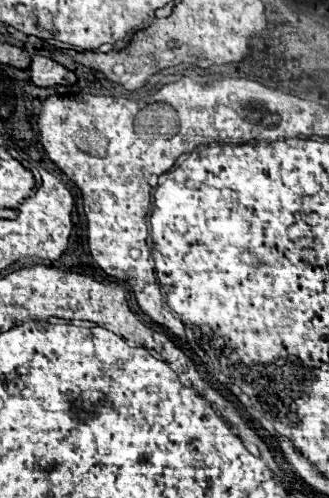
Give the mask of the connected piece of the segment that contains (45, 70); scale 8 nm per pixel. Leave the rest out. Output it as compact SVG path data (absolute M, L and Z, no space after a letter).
M31 56L31 64L27 68L31 82L35 86L55 86L55 84L75 84L75 74L65 66L53 62L45 56Z

